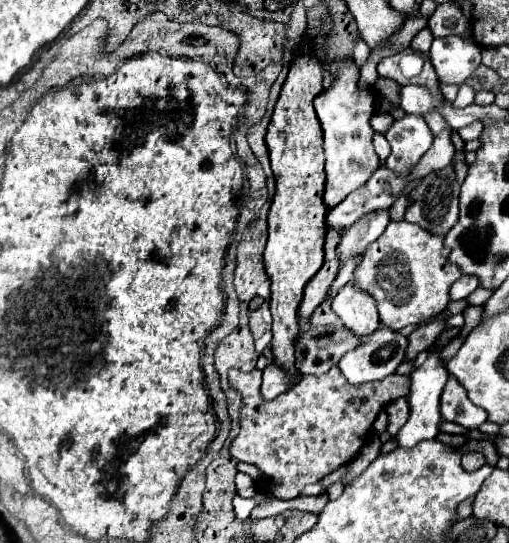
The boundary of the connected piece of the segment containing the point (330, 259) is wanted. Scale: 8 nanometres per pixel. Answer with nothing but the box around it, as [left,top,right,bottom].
[299,231,339,319]

